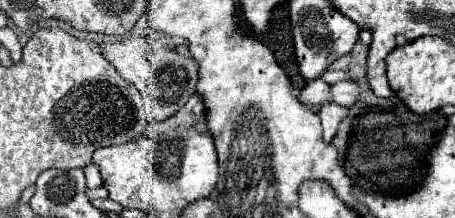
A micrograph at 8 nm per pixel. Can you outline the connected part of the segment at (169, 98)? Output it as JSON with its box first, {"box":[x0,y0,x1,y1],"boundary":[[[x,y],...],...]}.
{"box":[101,36,197,122],"boundary":[[[129,36],[121,42],[101,44],[101,54],[115,66],[115,70],[131,82],[143,96],[143,114],[147,114],[147,122],[165,120],[173,116],[195,92],[197,84],[197,62],[189,56],[179,54],[173,48],[167,48],[147,36]]]}

